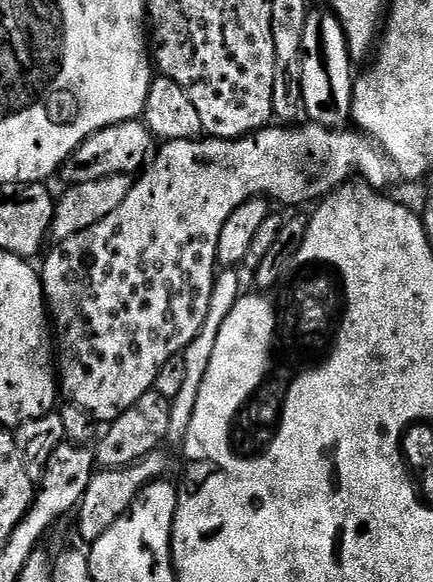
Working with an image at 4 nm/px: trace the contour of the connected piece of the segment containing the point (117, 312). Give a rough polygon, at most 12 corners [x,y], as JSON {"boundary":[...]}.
{"boundary":[[313,122],[167,140],[40,268],[60,392],[120,418],[200,334],[224,222],[391,167]]}

